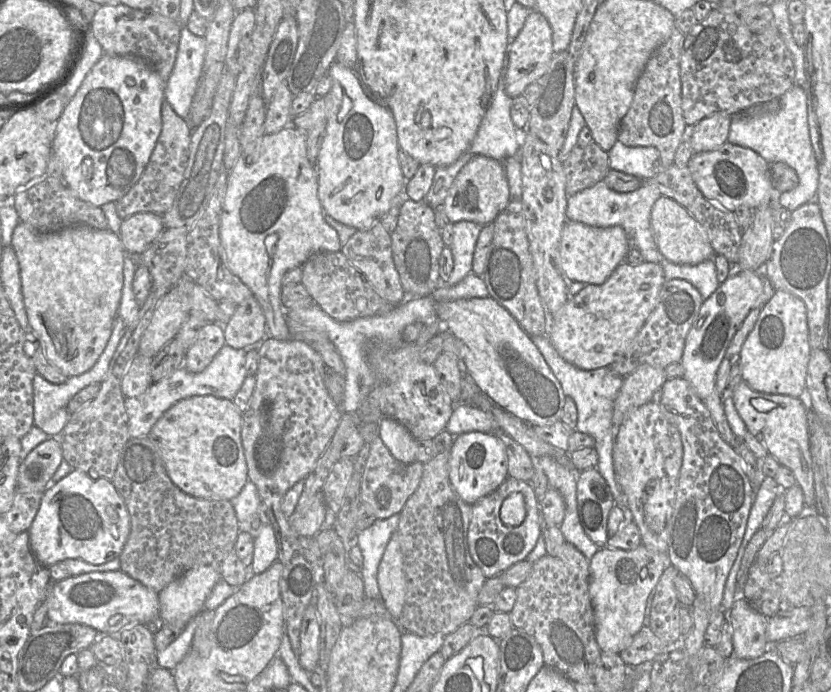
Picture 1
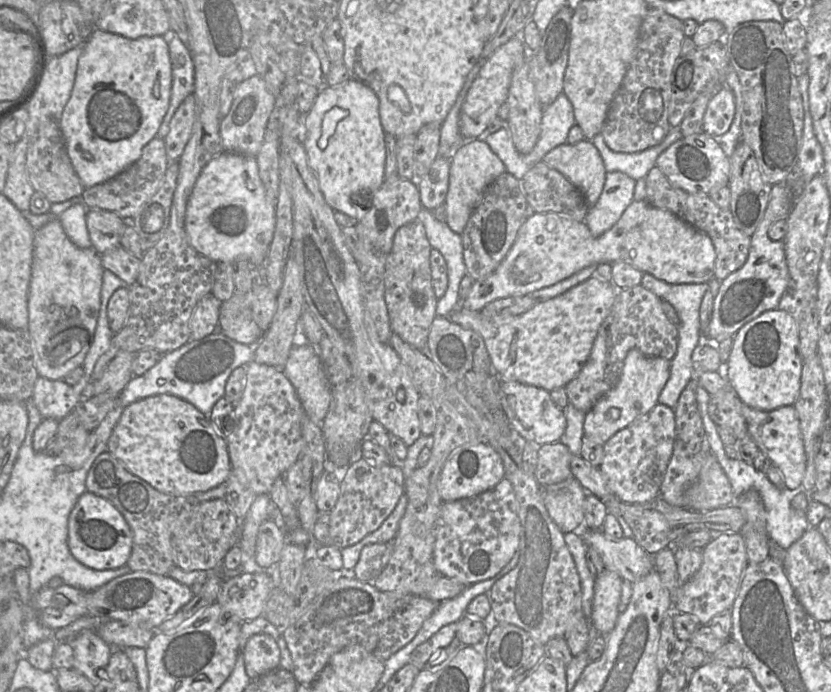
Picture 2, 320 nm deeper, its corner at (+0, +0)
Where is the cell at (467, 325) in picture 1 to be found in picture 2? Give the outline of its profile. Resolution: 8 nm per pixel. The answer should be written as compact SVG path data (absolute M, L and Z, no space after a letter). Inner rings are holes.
M517 381L500 382L501 408L511 427L528 443L538 448L560 442L566 430L564 411L552 400L550 392Z

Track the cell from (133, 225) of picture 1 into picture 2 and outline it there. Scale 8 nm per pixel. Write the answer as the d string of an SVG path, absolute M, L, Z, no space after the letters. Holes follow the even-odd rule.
M88 209L86 222L92 248L98 254L120 246L127 223L119 215L101 209Z

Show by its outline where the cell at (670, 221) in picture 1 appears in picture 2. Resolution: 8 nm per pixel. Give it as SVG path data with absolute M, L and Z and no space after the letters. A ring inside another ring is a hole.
M646 200L632 201L616 224L599 237L591 234L585 221L576 221L567 215L554 212L531 213L520 227L515 242L496 270L485 279L474 281L467 298L460 301L459 308L481 311L495 300L529 295L569 278L590 265L601 263L625 262L669 284L708 283L714 278L715 260L715 248L706 233L694 228L672 212L652 206Z

